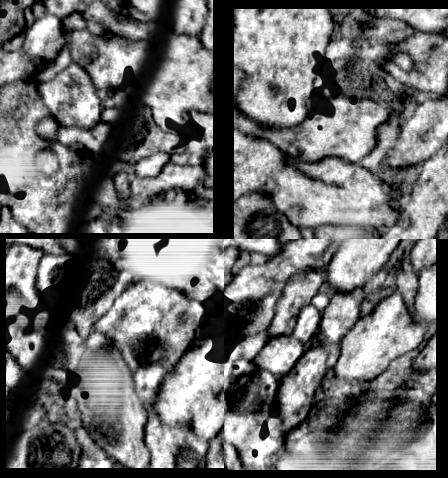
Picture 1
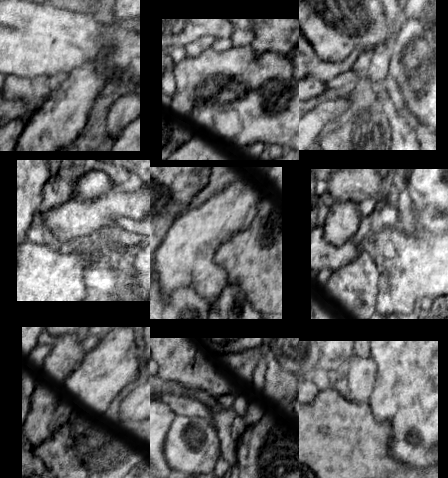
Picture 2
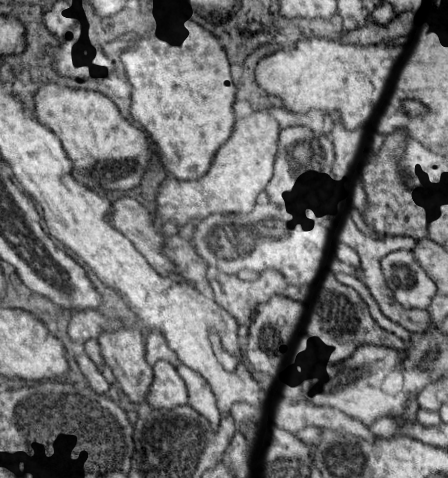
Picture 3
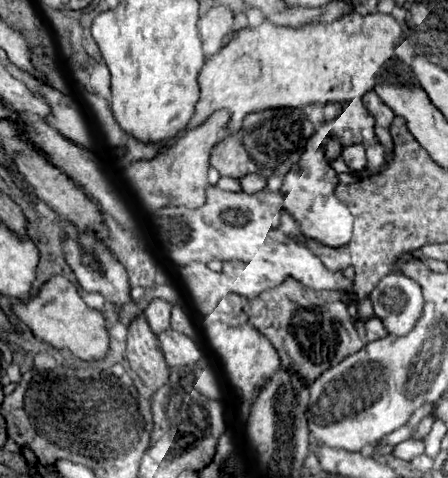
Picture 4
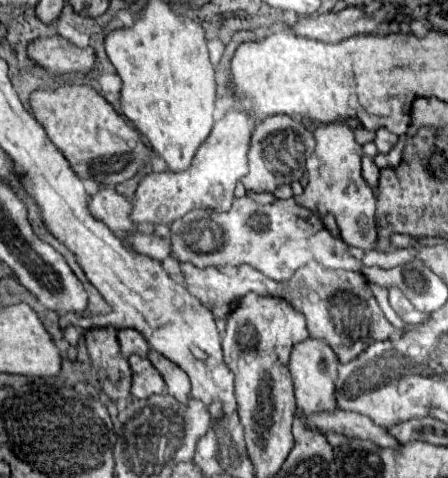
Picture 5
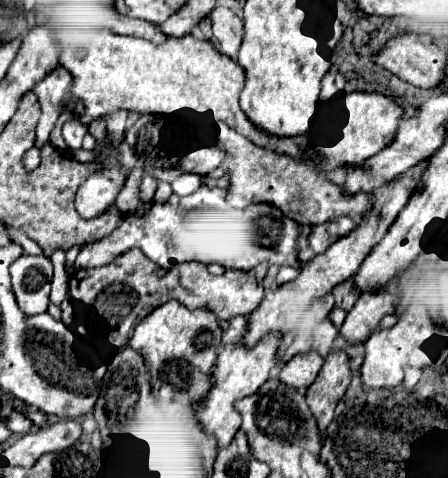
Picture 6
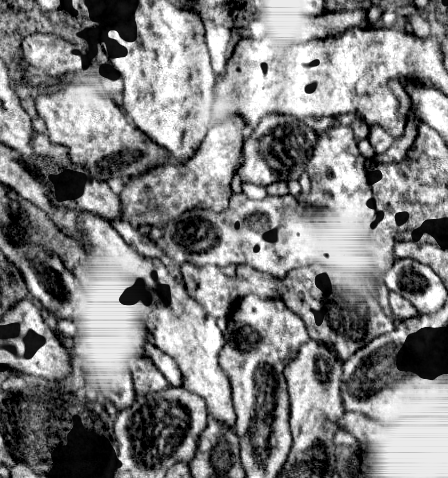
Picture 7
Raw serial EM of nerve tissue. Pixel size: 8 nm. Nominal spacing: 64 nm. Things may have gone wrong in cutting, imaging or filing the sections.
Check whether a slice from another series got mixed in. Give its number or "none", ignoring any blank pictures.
none

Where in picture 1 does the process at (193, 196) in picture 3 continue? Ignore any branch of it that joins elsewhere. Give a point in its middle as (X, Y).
(253, 167)

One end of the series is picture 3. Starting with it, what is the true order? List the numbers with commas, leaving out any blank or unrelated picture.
3, 5, 7, 4, 6, 1, 2

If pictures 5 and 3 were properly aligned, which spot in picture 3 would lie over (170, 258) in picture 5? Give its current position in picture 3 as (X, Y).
(191, 264)

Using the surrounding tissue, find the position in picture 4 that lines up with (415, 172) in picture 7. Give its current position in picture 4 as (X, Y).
(399, 190)

